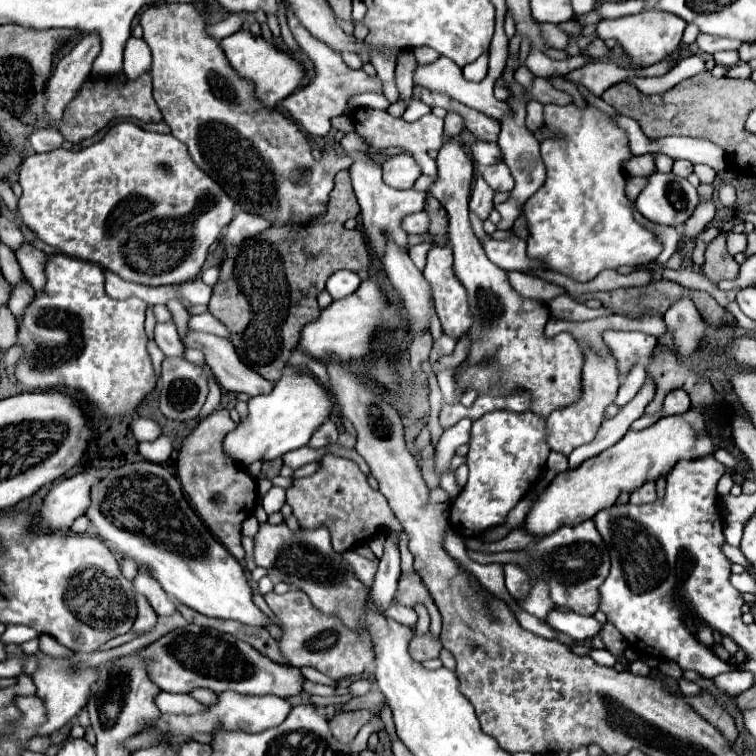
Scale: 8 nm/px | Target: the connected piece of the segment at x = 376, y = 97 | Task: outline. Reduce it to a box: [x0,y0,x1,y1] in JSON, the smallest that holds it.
[348,92,390,110]

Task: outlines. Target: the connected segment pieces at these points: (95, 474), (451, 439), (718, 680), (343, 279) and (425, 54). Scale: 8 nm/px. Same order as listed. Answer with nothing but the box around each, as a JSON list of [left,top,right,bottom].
[[38,470,102,530],[436,418,472,476],[714,670,754,694],[326,270,360,300],[414,48,440,64]]

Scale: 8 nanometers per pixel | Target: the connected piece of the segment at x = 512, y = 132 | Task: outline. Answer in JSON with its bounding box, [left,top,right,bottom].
[496,94,546,230]

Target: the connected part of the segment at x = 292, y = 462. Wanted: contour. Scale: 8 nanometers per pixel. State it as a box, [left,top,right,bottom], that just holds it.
[282,446,326,470]

